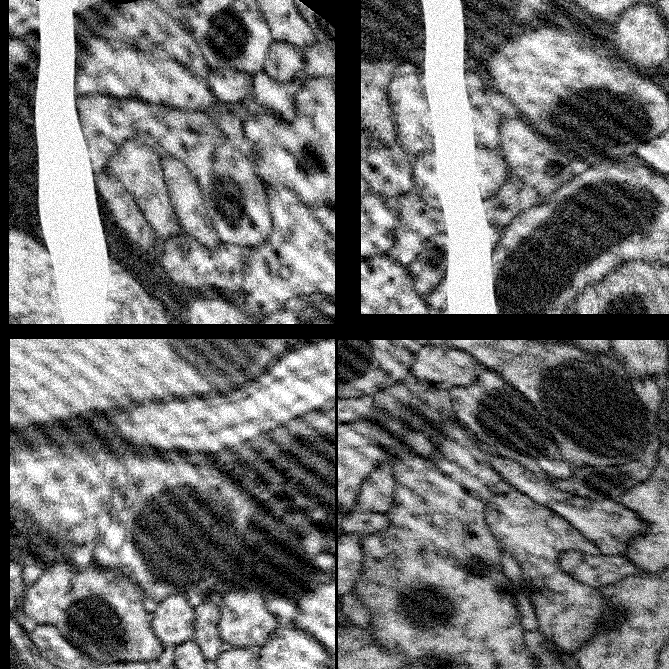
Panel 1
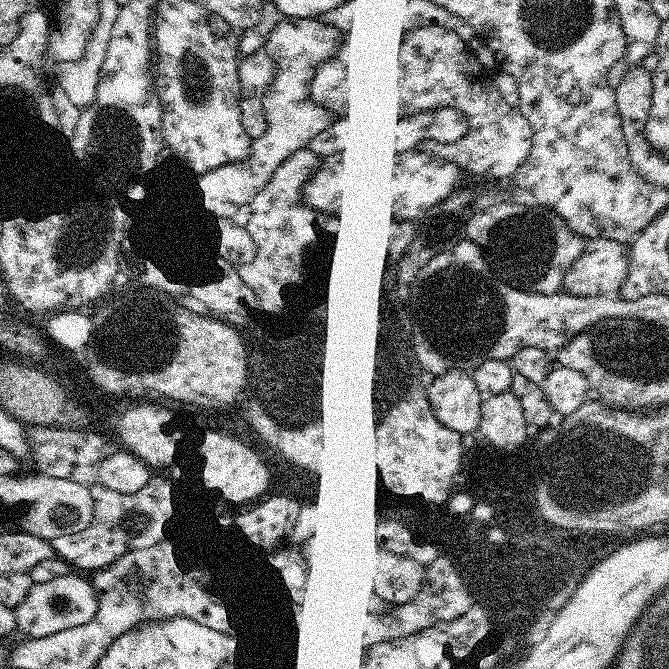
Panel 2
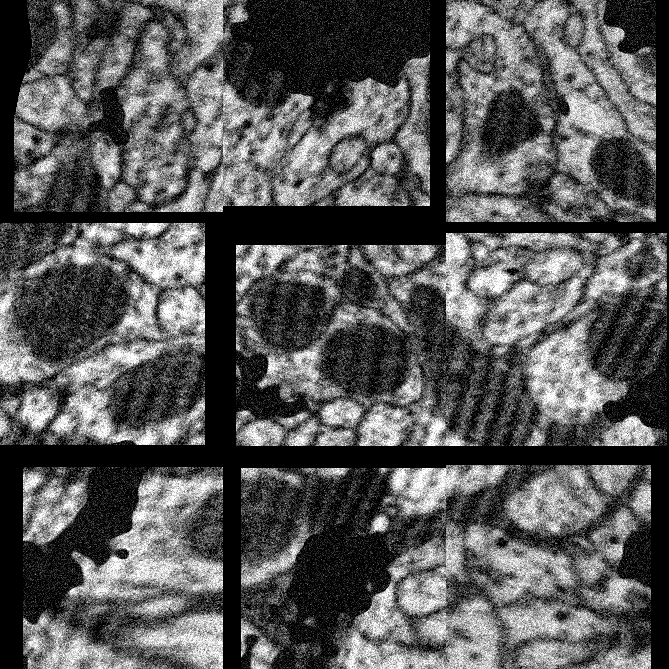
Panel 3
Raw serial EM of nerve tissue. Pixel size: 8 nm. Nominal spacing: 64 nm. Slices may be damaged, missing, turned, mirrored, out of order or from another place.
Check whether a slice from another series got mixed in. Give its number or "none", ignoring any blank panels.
none

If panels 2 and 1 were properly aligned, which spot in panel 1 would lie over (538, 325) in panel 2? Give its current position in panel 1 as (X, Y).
(518, 355)

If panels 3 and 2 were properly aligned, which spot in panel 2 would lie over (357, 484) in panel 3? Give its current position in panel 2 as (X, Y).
(483, 457)

